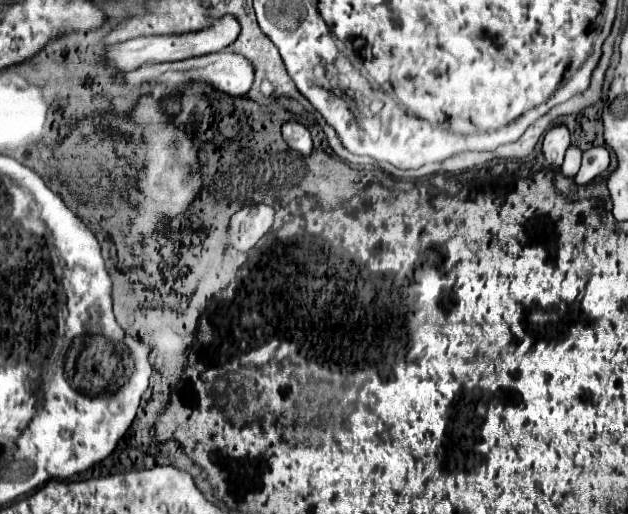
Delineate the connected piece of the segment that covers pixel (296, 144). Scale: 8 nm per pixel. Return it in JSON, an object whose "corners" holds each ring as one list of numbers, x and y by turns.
{"corners":[[286,122,282,126,282,136,284,136,286,144,290,148,298,150,302,156,310,156,312,154,312,136,310,136,306,126,302,126,298,122]]}

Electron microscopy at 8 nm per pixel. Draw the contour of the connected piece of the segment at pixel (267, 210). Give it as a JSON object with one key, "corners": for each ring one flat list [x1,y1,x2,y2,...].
{"corners":[[246,206,230,220,228,238,236,252,248,252,270,230,274,222,274,210,270,206]]}

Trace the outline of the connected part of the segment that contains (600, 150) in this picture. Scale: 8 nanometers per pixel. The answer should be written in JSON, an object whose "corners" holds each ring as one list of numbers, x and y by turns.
{"corners":[[596,146,584,152,582,168,574,176,576,184,590,184,596,176,600,176,610,166,610,152,606,146]]}

